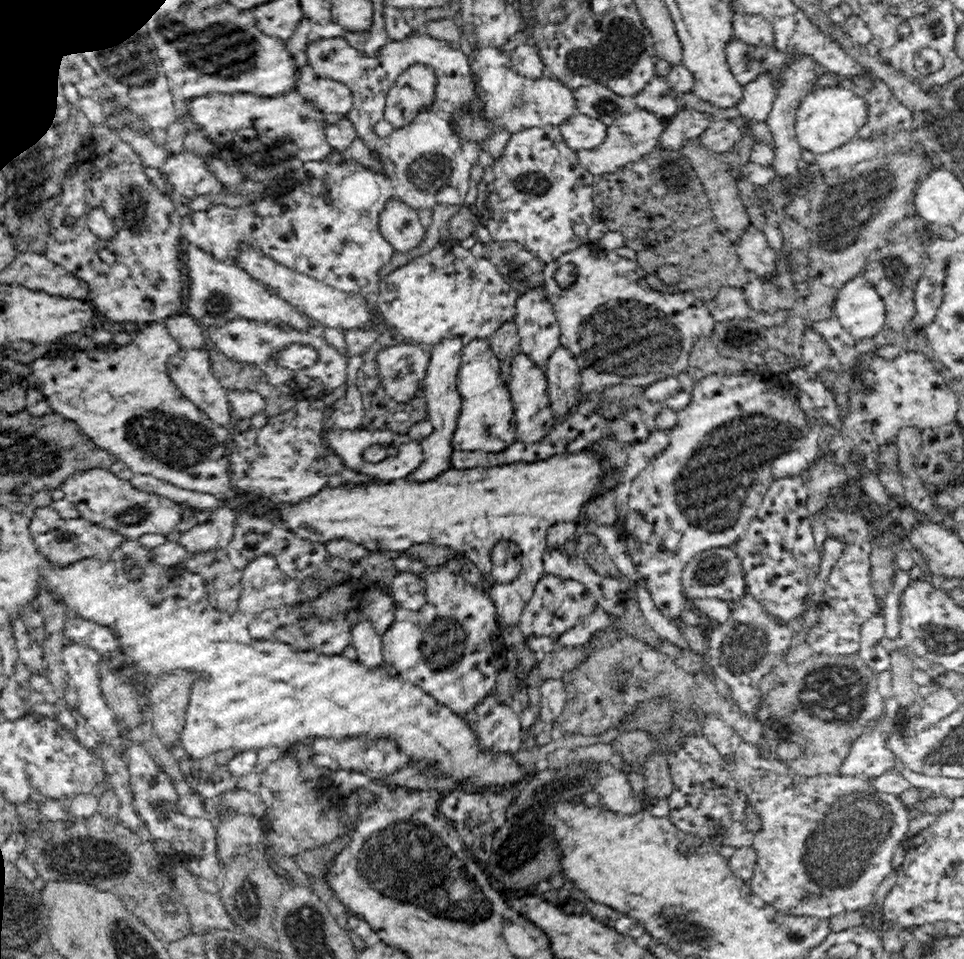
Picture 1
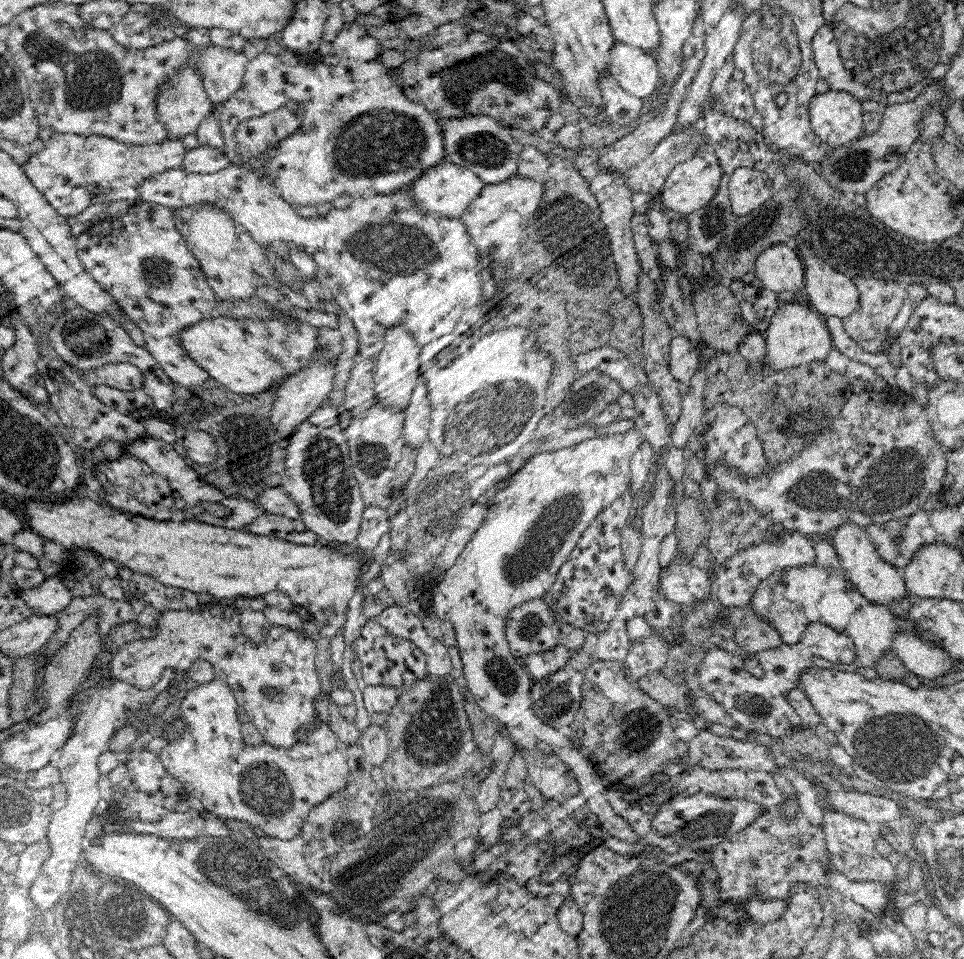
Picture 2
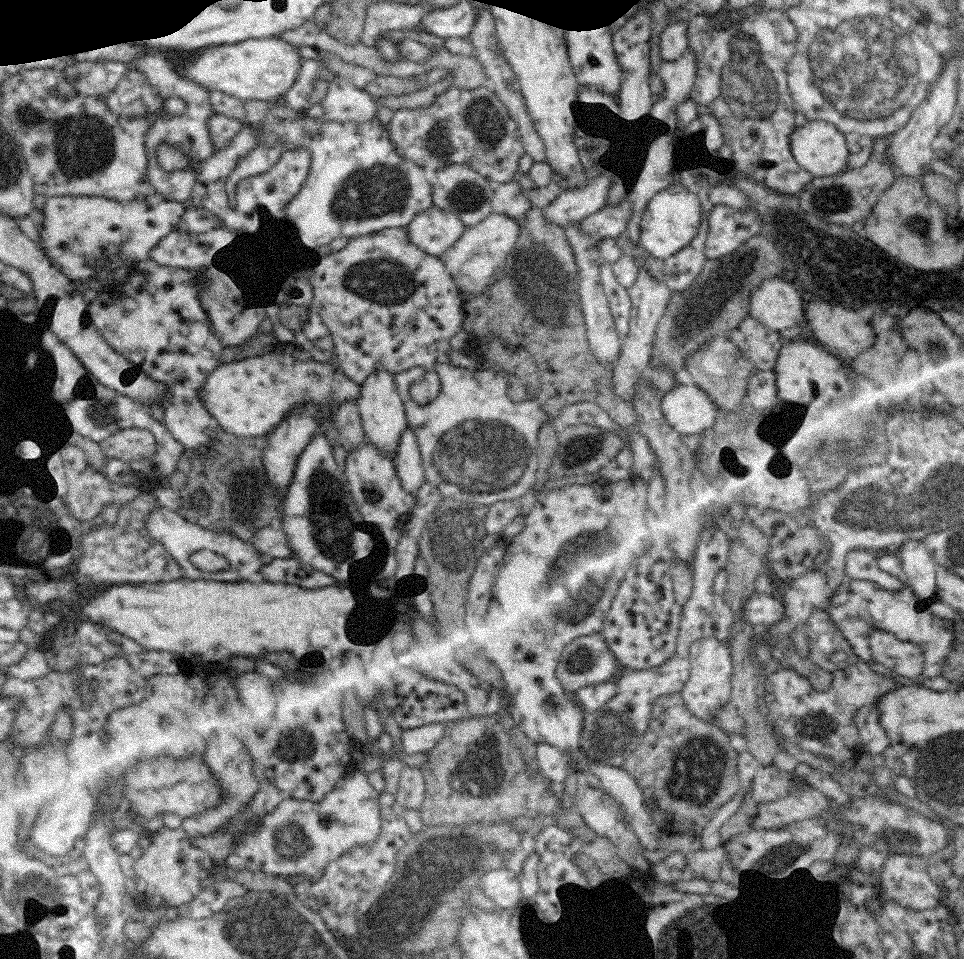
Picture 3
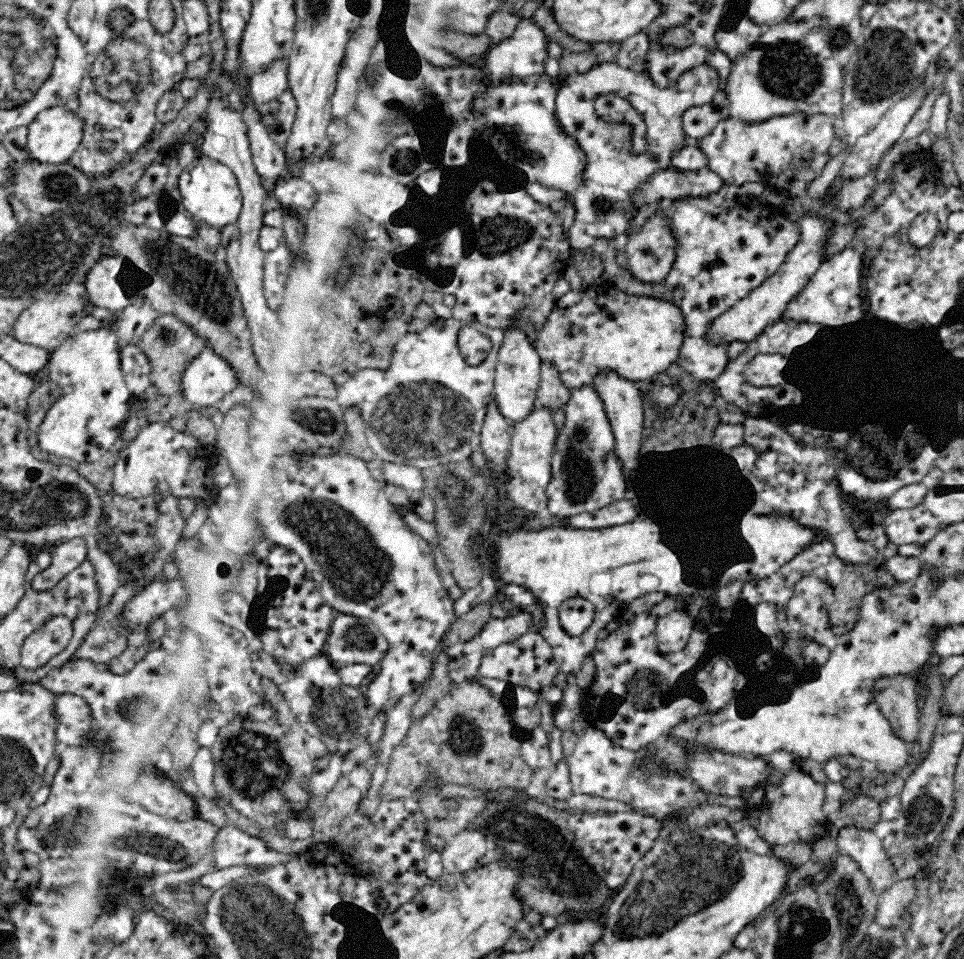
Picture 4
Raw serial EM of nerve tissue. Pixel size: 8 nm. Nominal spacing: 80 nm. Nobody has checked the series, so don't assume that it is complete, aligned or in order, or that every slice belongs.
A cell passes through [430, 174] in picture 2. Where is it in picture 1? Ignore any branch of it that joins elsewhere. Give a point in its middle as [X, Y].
[581, 133]

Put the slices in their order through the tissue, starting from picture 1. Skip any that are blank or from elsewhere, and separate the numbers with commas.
1, 4, 3, 2

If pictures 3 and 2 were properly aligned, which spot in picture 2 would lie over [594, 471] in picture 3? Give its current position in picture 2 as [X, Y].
[594, 419]

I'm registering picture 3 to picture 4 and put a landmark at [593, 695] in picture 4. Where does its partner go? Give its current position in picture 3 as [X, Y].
[351, 743]

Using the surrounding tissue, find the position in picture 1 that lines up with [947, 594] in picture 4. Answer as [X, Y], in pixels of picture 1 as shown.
[109, 586]

